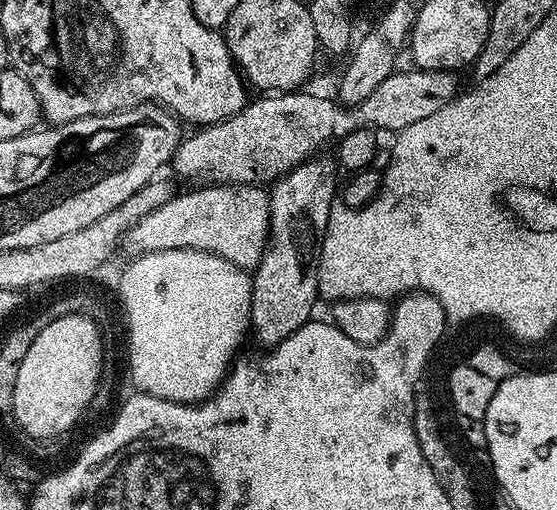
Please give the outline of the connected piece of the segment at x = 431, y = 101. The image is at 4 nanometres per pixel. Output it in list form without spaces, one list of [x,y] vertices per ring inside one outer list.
[[[399,69],[394,75],[385,77],[385,81],[381,81],[381,85],[365,101],[353,107],[344,107],[336,100],[306,91],[280,92],[257,97],[257,100],[254,98],[233,117],[221,123],[208,124],[189,138],[186,136],[175,151],[171,167],[187,179],[199,179],[195,181],[205,183],[271,183],[317,155],[331,139],[339,141],[353,130],[366,128],[401,132],[409,125],[437,113],[437,109],[449,105],[460,94],[460,76],[456,72],[410,70]]]

